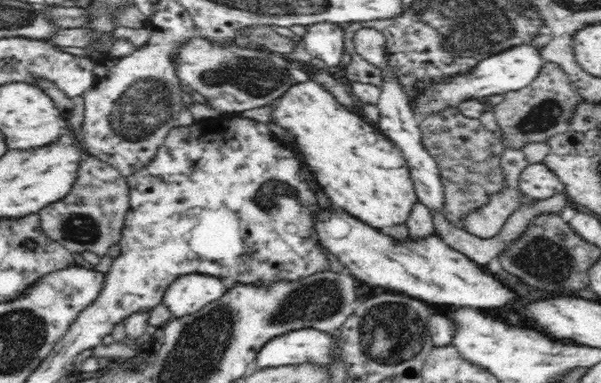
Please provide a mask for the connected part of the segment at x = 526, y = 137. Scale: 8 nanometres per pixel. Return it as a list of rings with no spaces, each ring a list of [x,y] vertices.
[[[546,61],[538,76],[524,88],[504,93],[504,100],[493,108],[503,146],[523,149],[525,144],[546,143],[552,136],[570,130],[570,119],[583,98],[573,89],[559,64]]]

